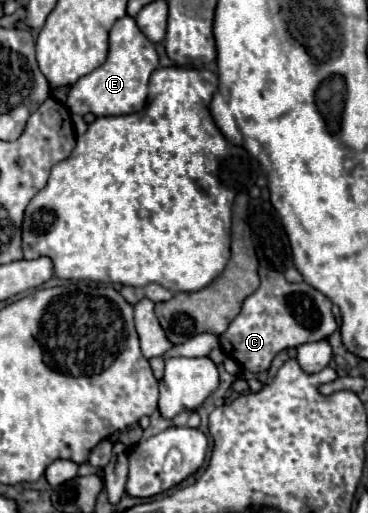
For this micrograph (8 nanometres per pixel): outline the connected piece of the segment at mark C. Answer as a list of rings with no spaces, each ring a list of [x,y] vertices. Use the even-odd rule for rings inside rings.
[[[261,268],[259,276],[261,286],[243,302],[239,316],[219,336],[223,352],[253,374],[267,372],[277,352],[285,348],[297,348],[307,342],[327,340],[337,330],[337,322],[331,312],[331,300],[323,292],[307,282],[291,284],[277,270]]]

